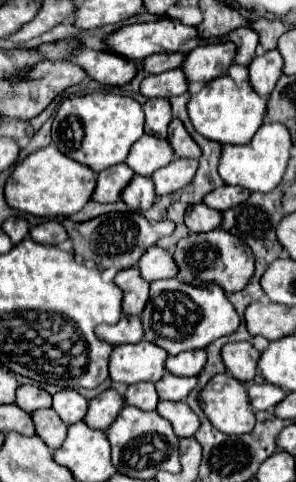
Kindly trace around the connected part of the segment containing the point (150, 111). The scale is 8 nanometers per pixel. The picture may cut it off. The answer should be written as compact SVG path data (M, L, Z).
M151 98L143 106L145 130L157 138L167 138L167 126L171 122L171 104L165 98Z

